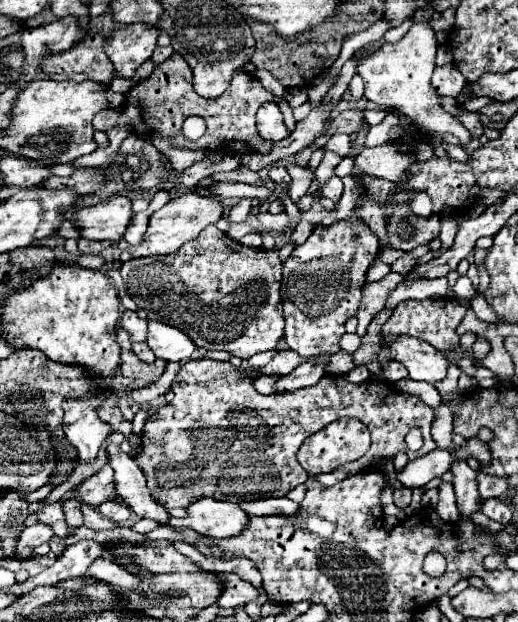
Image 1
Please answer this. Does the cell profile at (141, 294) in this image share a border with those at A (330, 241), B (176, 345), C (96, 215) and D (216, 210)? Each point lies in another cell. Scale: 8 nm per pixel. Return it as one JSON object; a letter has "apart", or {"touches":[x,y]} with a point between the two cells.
{"A":{"touches":[282,301]},"B":{"touches":[176,329]},"C":"apart","D":{"touches":[169,253]}}

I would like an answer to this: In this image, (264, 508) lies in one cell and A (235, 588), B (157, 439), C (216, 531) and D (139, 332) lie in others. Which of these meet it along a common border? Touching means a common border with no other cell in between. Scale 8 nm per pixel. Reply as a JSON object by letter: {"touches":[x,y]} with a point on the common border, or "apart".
{"A":"apart","B":{"touches":[261,499]},"C":{"touches":[243,510]},"D":"apart"}

